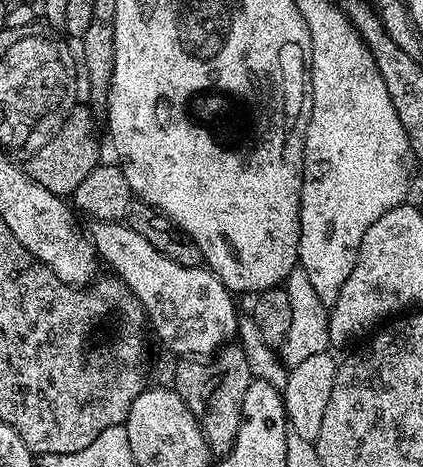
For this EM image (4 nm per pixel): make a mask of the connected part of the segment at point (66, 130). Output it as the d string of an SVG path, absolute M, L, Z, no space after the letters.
M73 106L56 136L27 160L28 176L38 181L38 185L50 189L50 193L61 197L71 196L78 189L78 185L82 185L82 180L102 162L100 139L96 136L96 123L92 120L93 108L88 107Z

